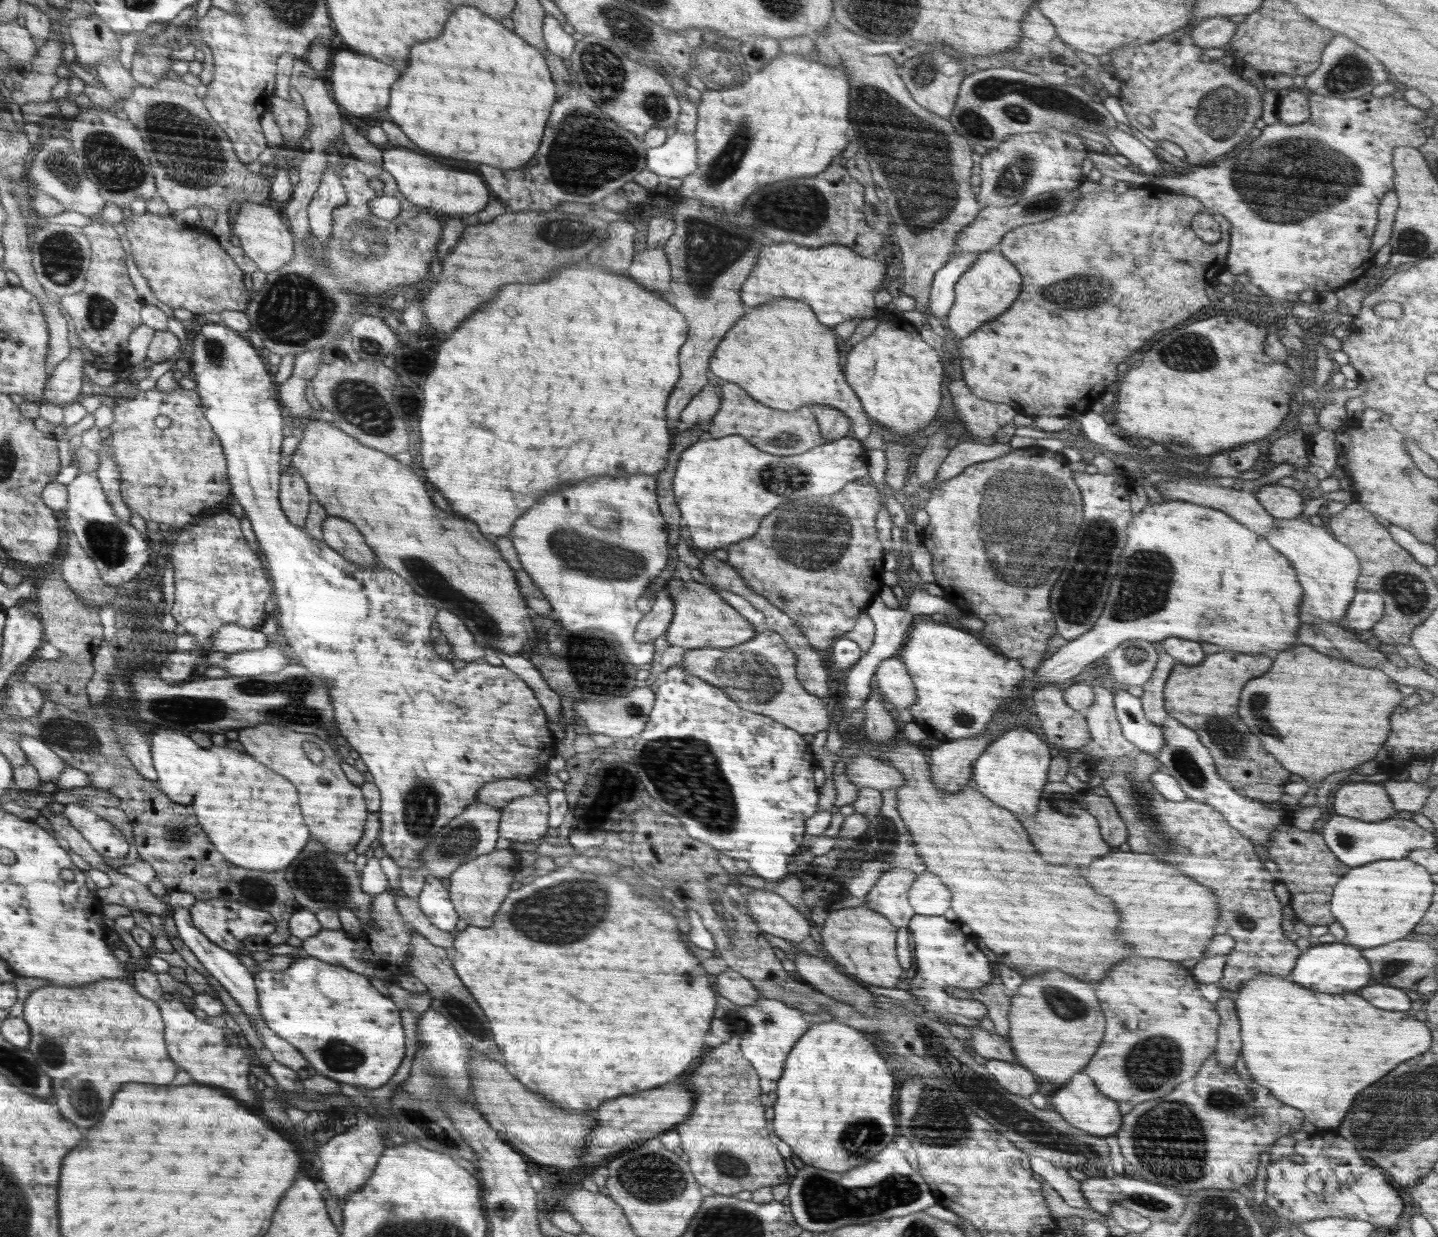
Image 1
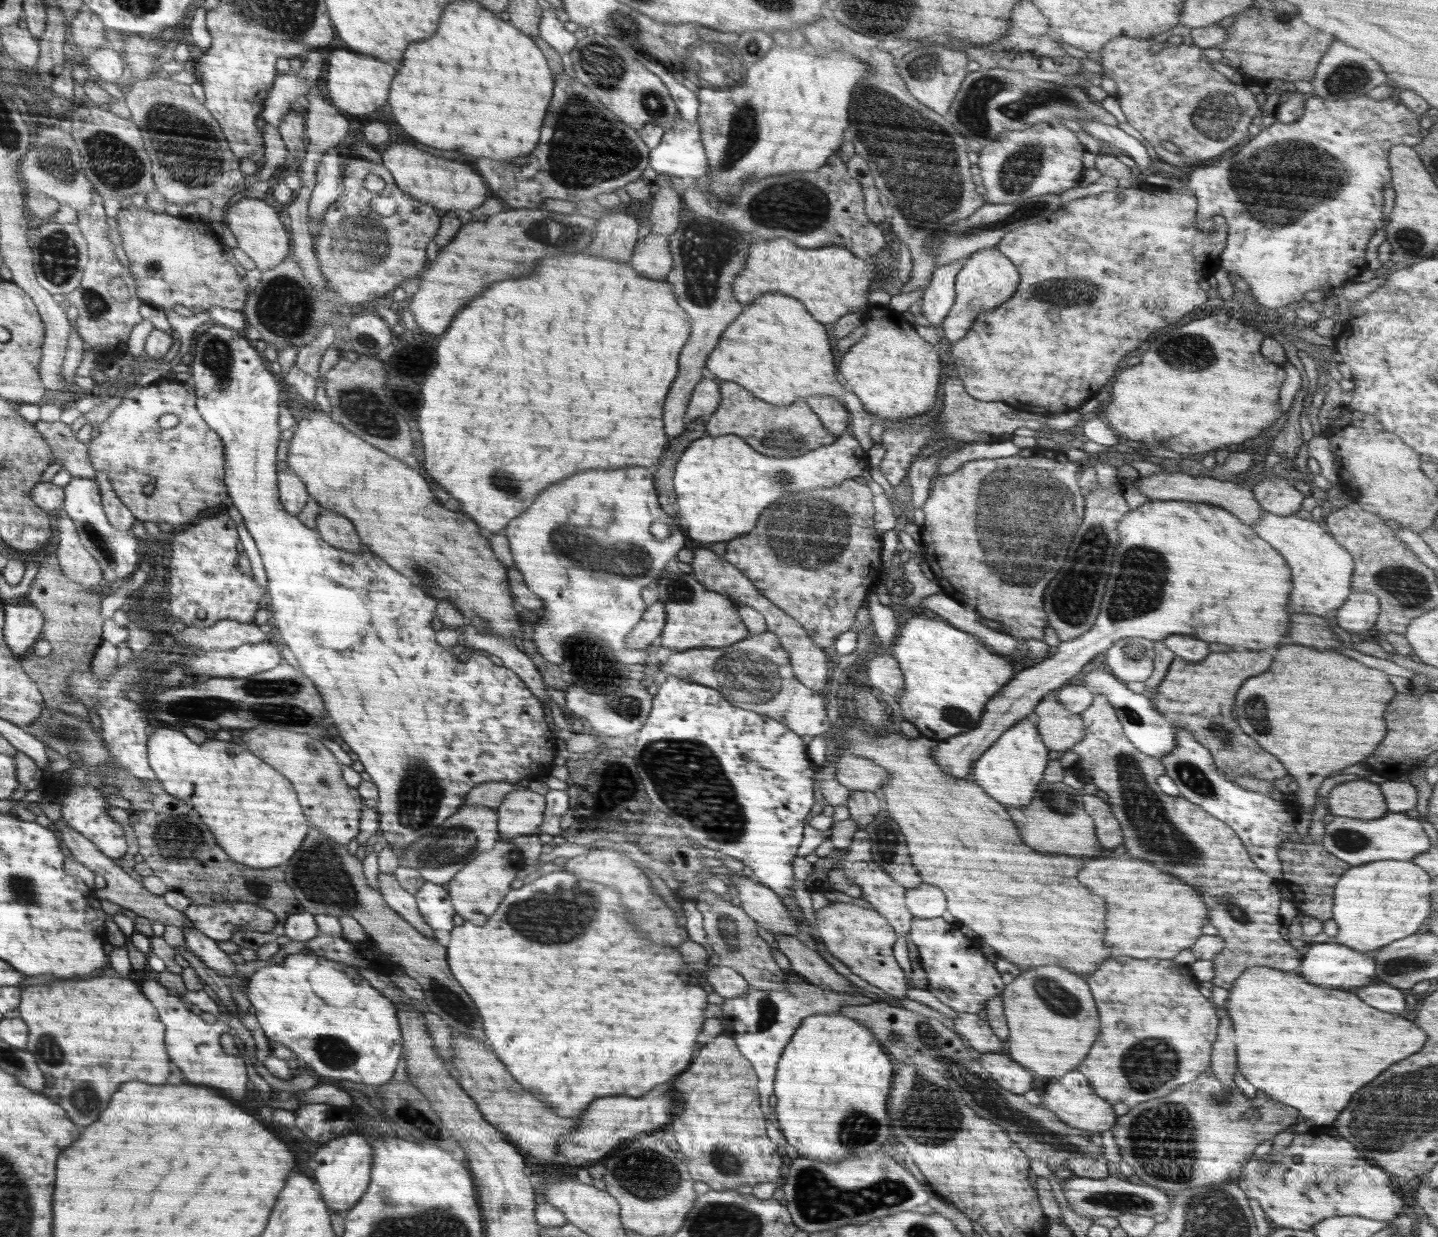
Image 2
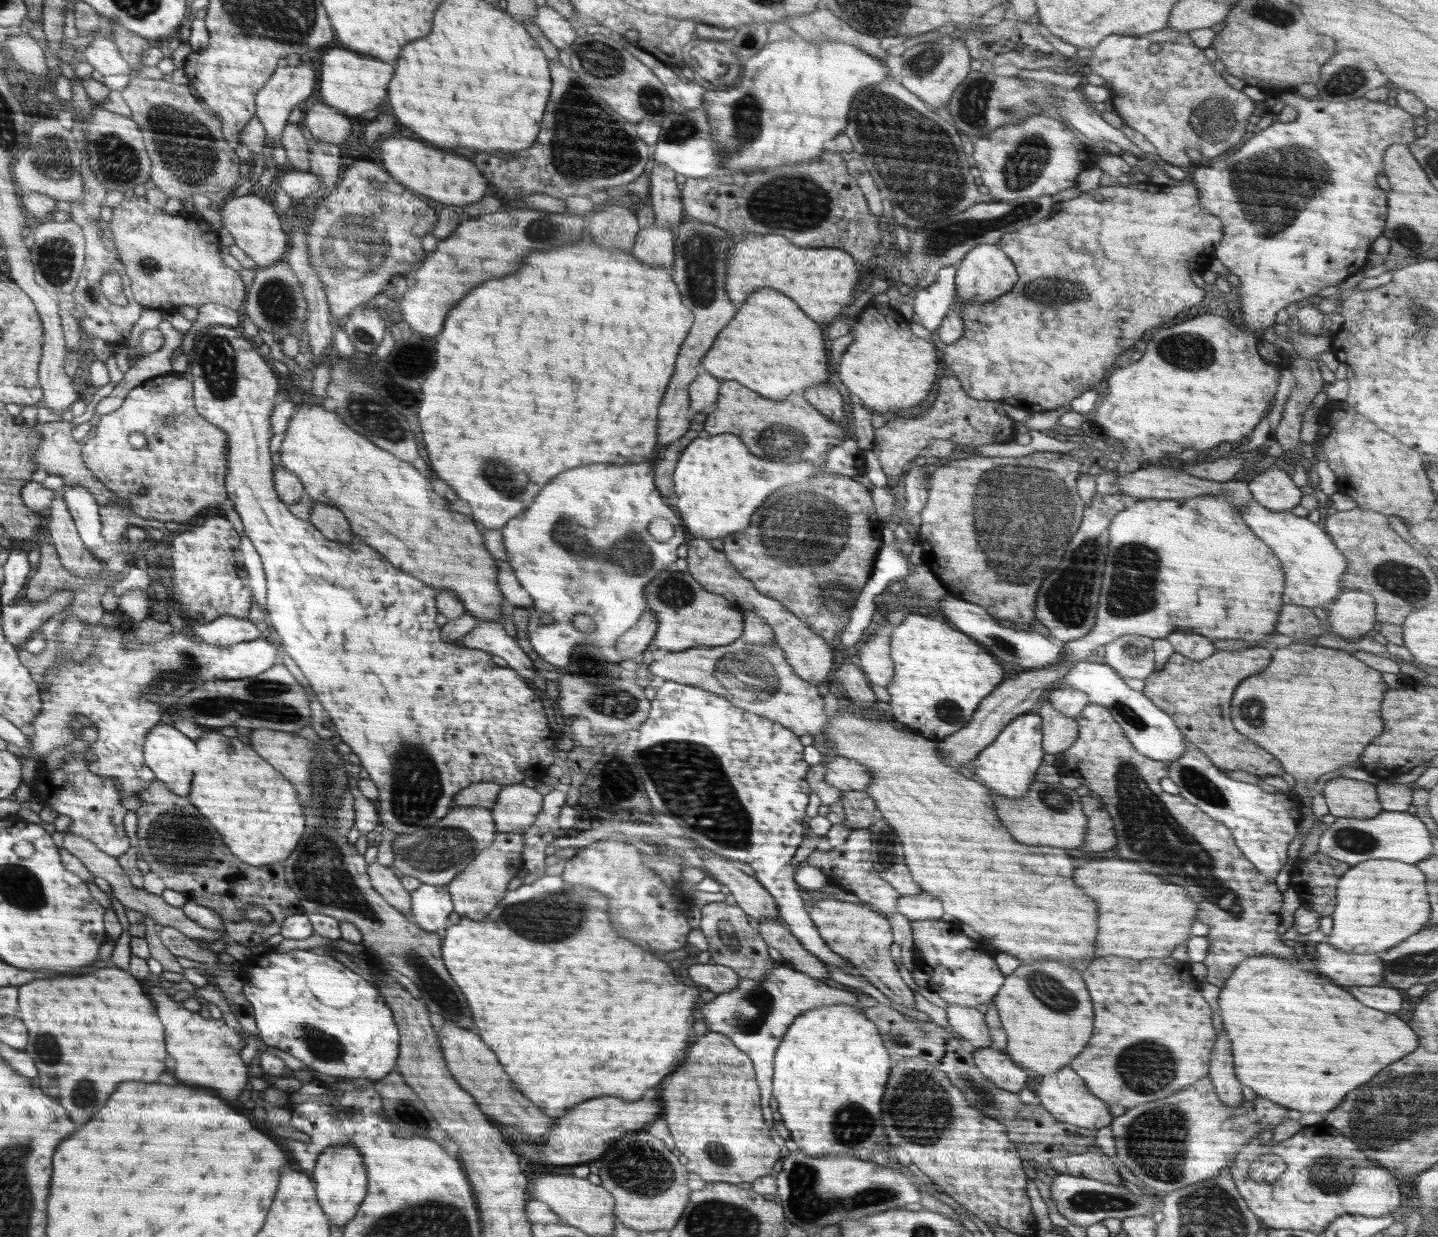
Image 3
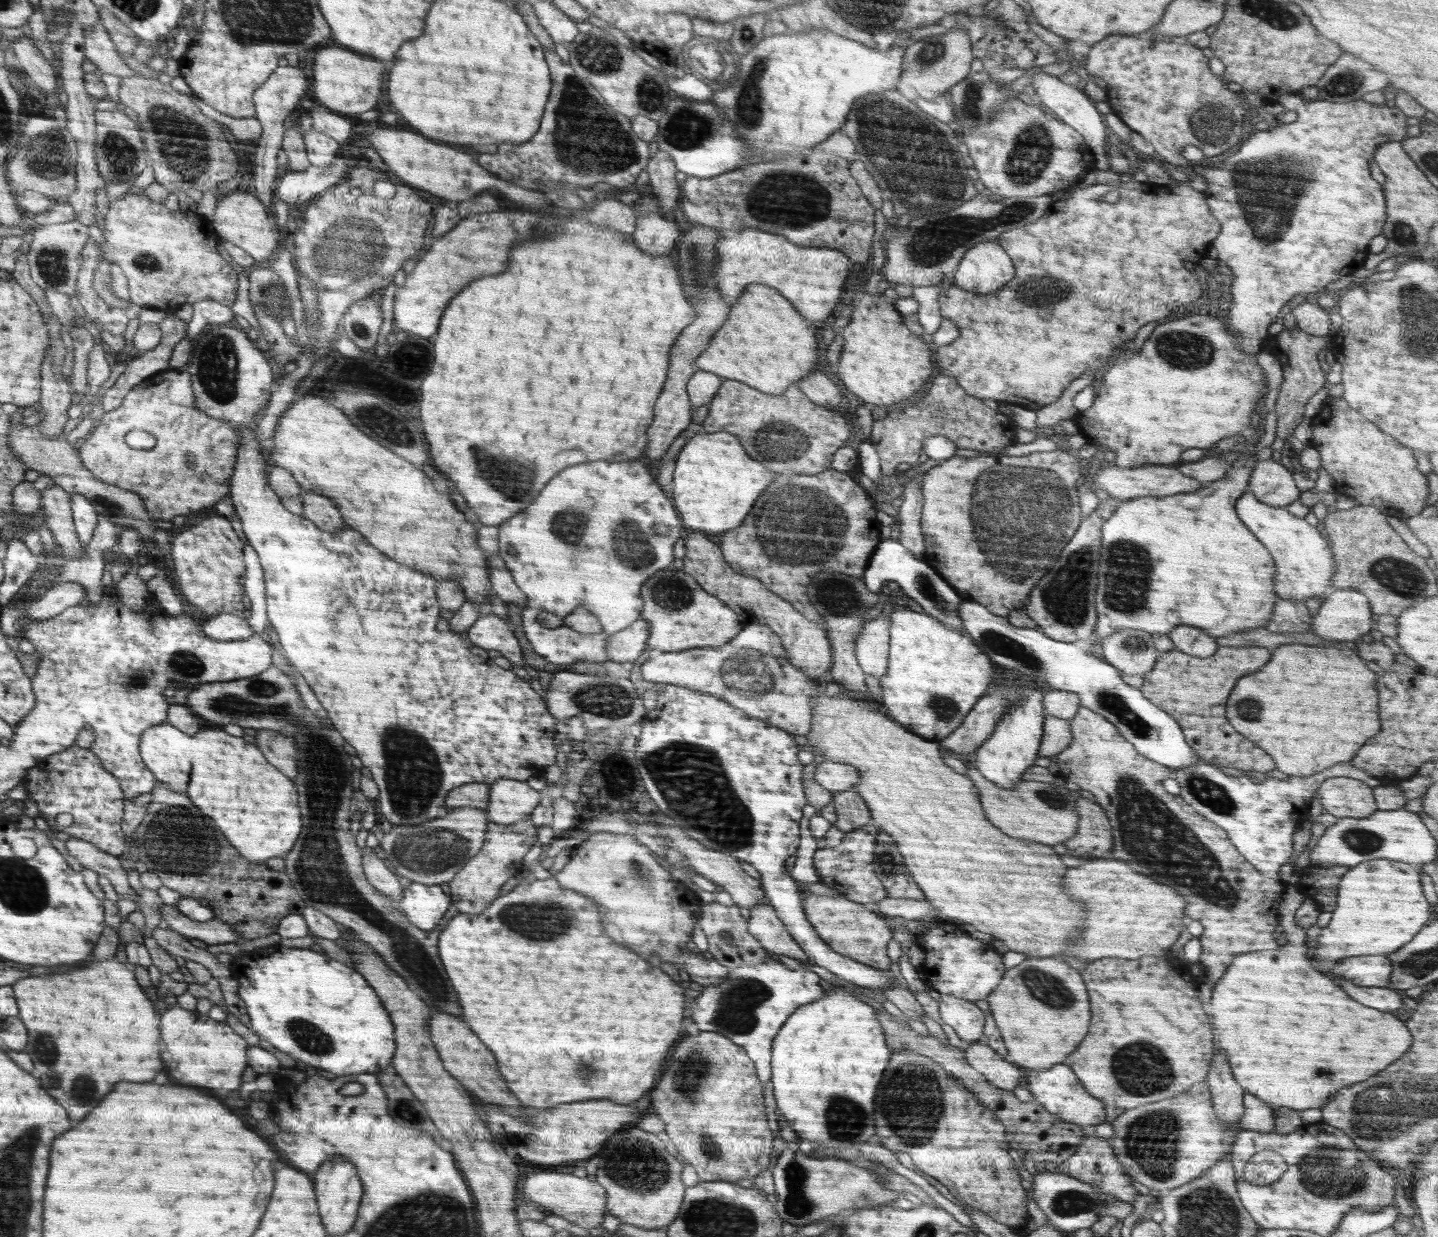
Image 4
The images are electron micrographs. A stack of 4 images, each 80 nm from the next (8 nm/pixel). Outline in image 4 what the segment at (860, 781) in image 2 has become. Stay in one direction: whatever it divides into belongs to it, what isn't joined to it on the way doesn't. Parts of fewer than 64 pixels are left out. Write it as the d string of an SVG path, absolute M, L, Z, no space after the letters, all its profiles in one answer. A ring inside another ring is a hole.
M818 760L814 782L833 793L852 791L860 781L860 774L848 764Z

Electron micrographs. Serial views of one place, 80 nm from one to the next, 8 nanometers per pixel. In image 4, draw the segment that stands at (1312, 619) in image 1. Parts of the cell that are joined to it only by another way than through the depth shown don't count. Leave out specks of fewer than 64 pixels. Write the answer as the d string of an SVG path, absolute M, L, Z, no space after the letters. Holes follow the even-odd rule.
M1244 493L1235 504L1239 519L1268 549L1275 562L1275 590L1277 598L1307 601L1309 598L1327 596L1332 592L1332 575L1336 561L1330 542L1304 518L1290 514L1285 508L1276 508L1260 502L1252 493Z

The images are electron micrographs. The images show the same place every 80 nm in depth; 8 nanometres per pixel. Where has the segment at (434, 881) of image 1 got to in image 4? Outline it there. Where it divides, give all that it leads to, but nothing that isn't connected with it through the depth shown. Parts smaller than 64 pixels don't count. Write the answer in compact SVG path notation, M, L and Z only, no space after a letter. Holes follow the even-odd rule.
M413 882L410 887L403 888L403 897L394 905L407 919L429 931L442 920L450 906L450 896L442 892L440 885L423 885Z

